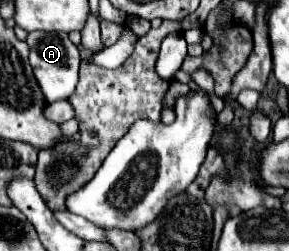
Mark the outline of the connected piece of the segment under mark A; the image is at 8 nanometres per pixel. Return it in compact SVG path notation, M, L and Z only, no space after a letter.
M29 32L27 34L27 46L31 50L31 66L35 72L35 78L43 90L43 96L47 102L55 100L67 100L69 94L75 90L79 80L79 50L69 40L67 34L47 34L47 32Z

